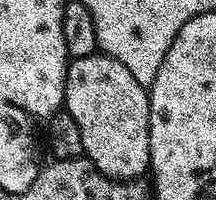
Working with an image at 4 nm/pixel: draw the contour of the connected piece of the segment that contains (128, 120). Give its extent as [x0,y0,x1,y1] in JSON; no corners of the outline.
[64,52,150,181]

